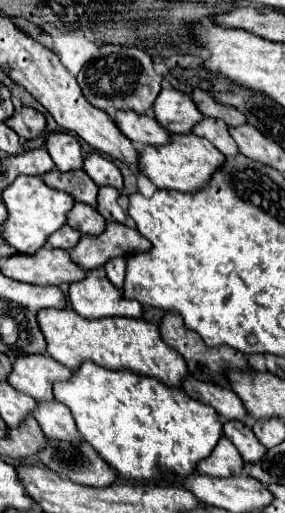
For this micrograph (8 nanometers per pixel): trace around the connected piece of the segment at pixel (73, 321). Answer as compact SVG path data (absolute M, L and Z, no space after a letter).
M40 309L38 325L46 337L46 353L70 367L72 371L80 367L82 361L90 359L106 369L130 369L140 375L156 377L170 387L180 387L186 377L186 361L170 349L158 331L158 325L146 319L132 317L104 317L104 319L84 319L74 309Z

